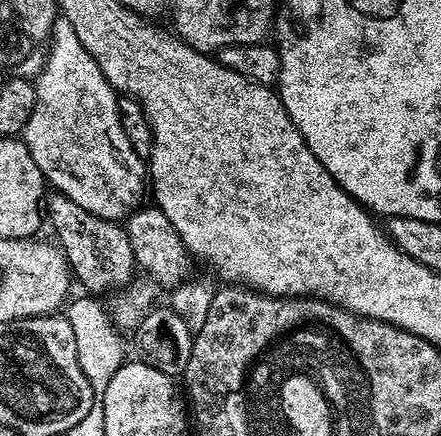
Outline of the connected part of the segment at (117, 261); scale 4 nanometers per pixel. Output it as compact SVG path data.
M58 193L52 194L52 199L48 198L45 203L45 211L51 214L51 223L55 226L54 238L57 240L58 246L67 257L68 264L73 272L74 278L79 279L88 287L90 294L95 297L102 296L102 291L106 293L114 293L127 286L137 275L137 264L133 257L133 245L129 245L129 237L126 230L116 220L102 219L93 213L89 213L89 209L81 209L81 205L77 205L77 201L73 201L68 195Z

